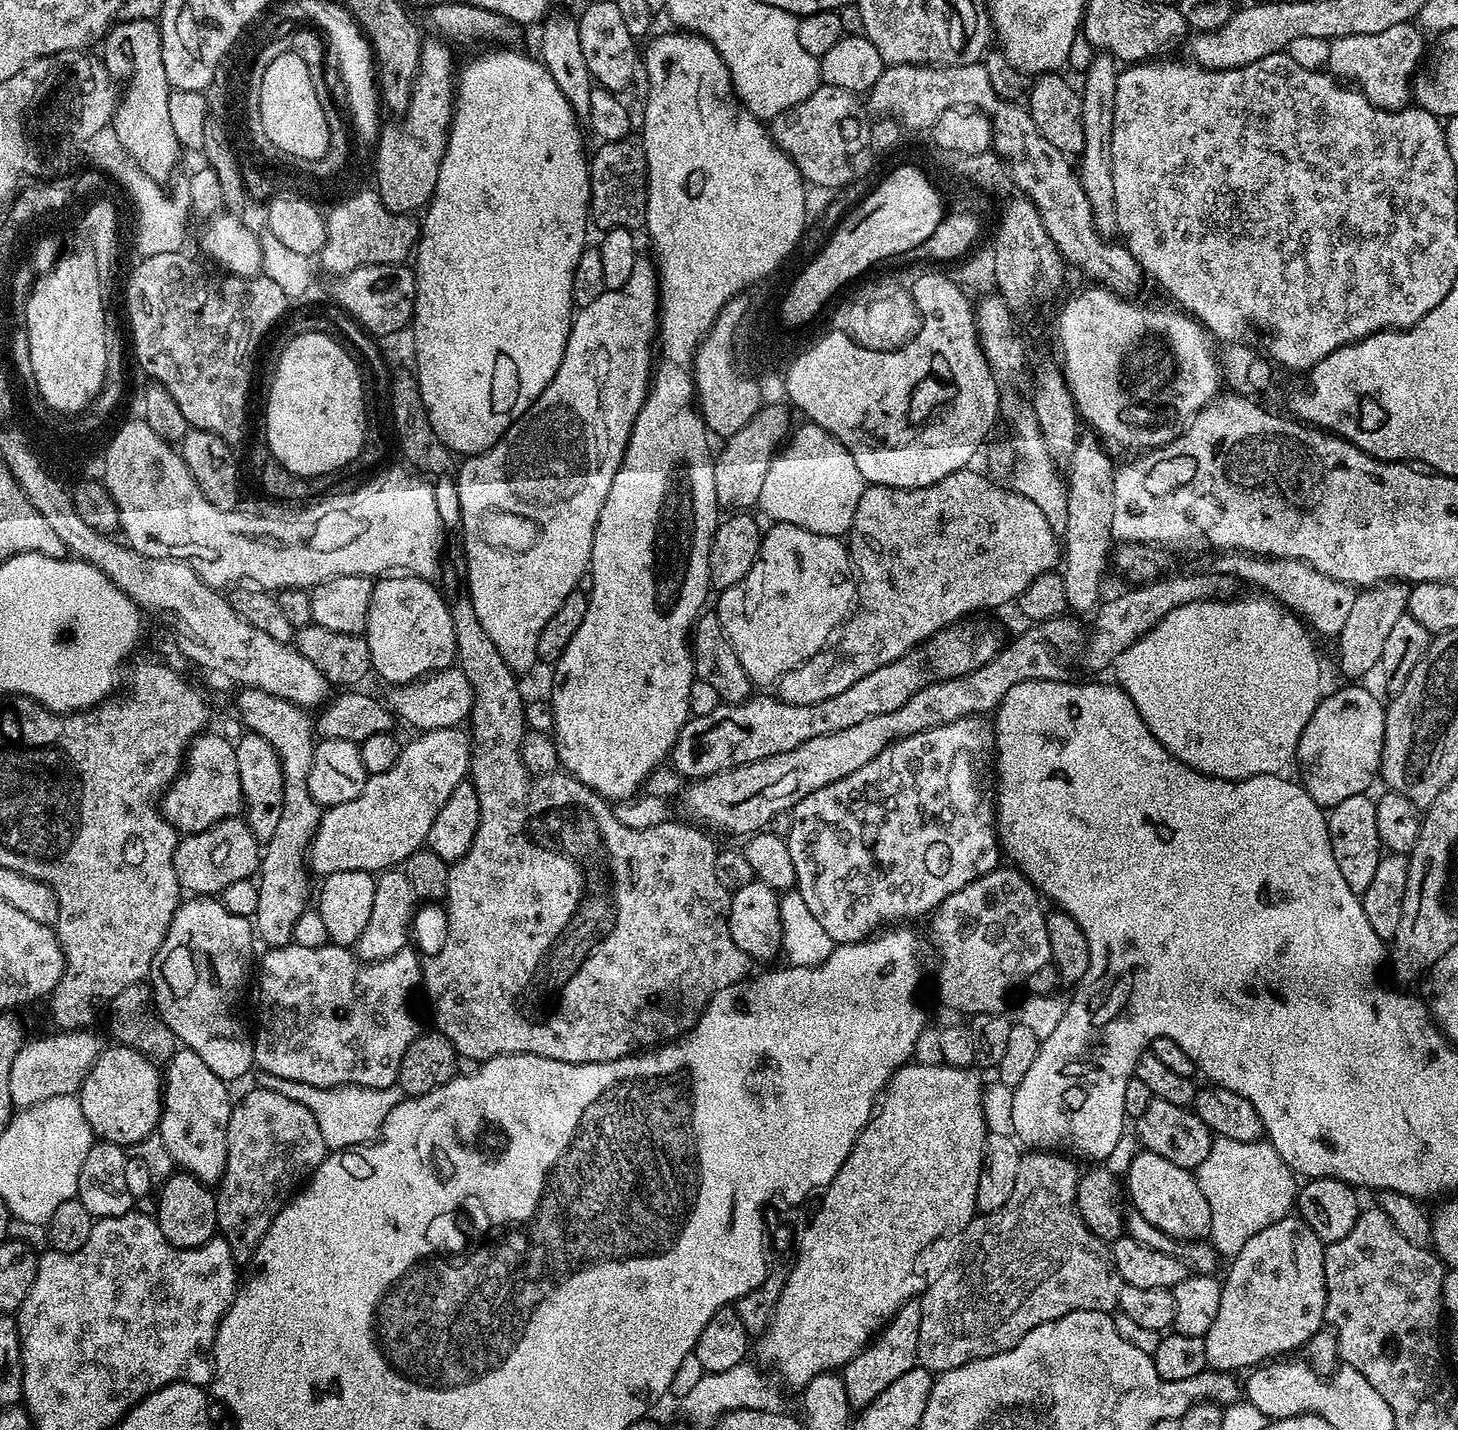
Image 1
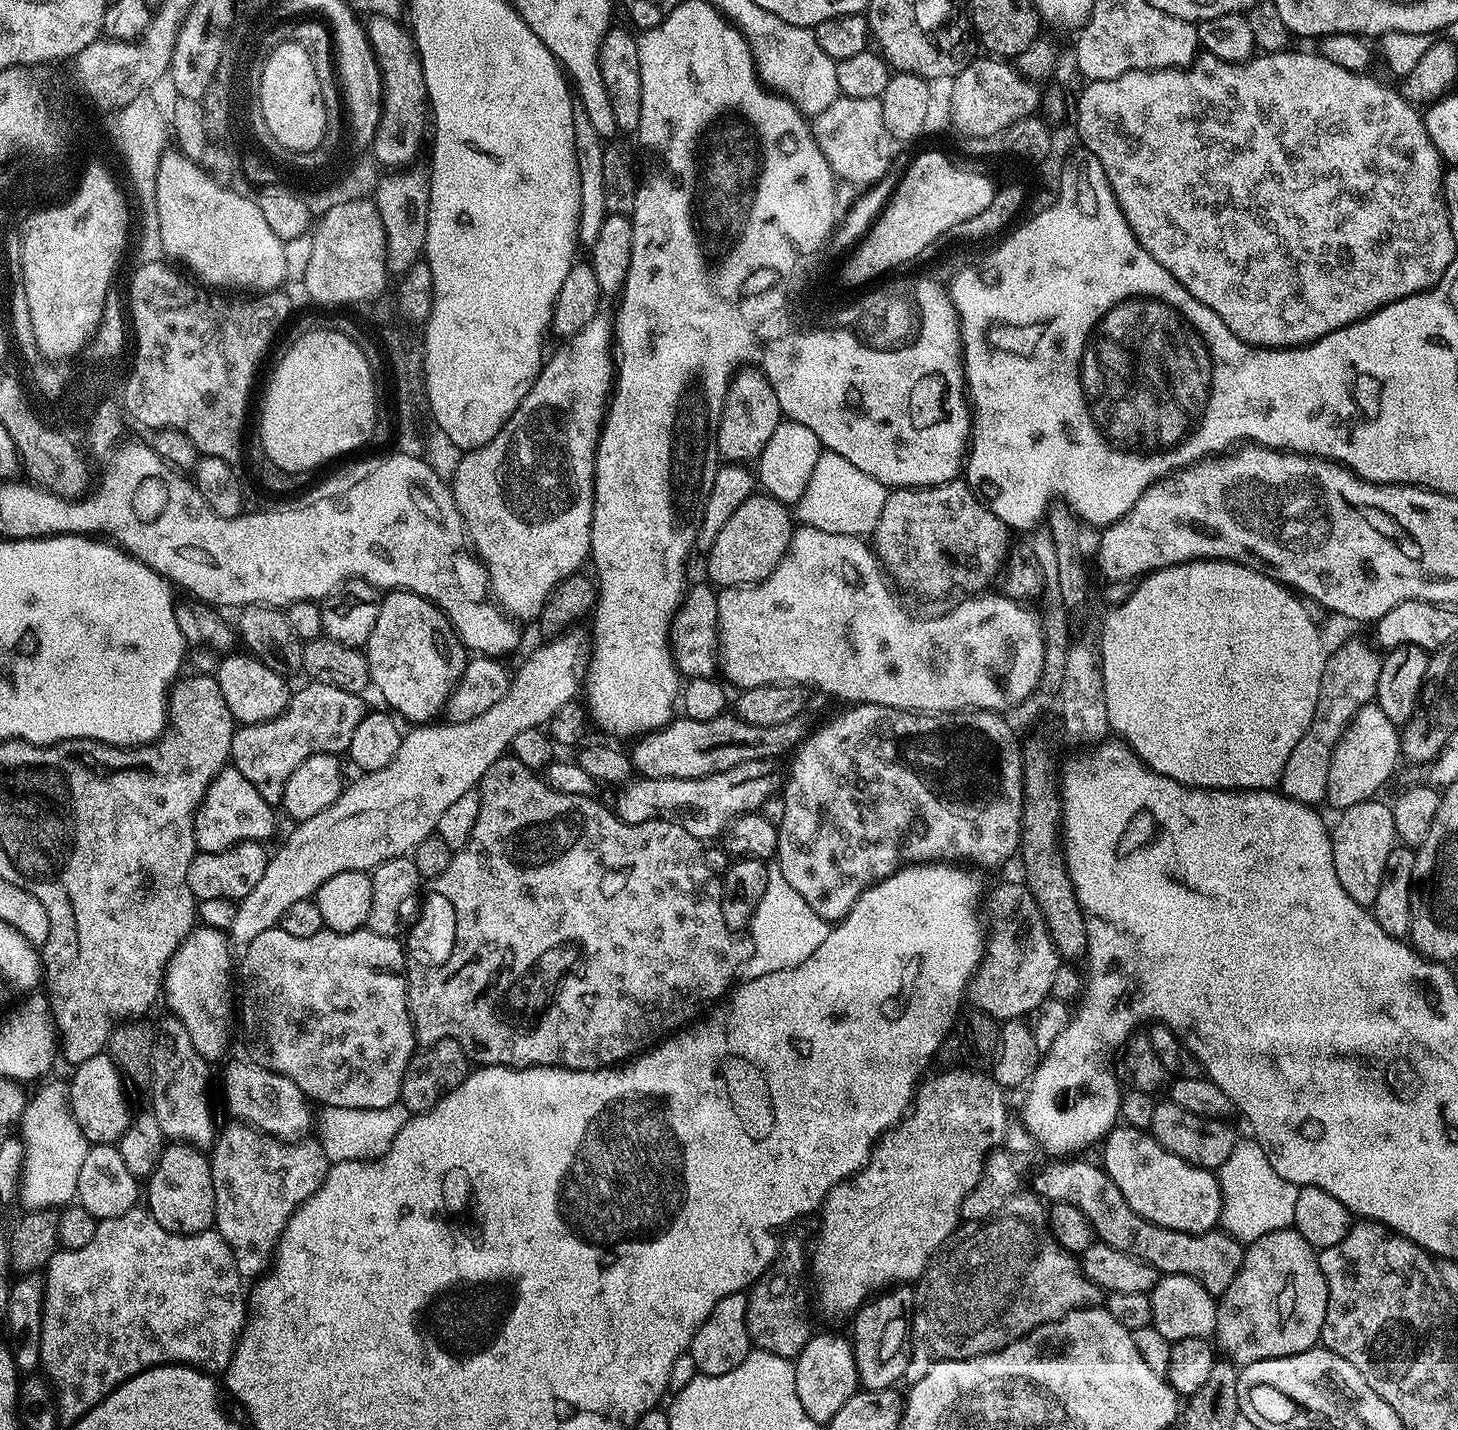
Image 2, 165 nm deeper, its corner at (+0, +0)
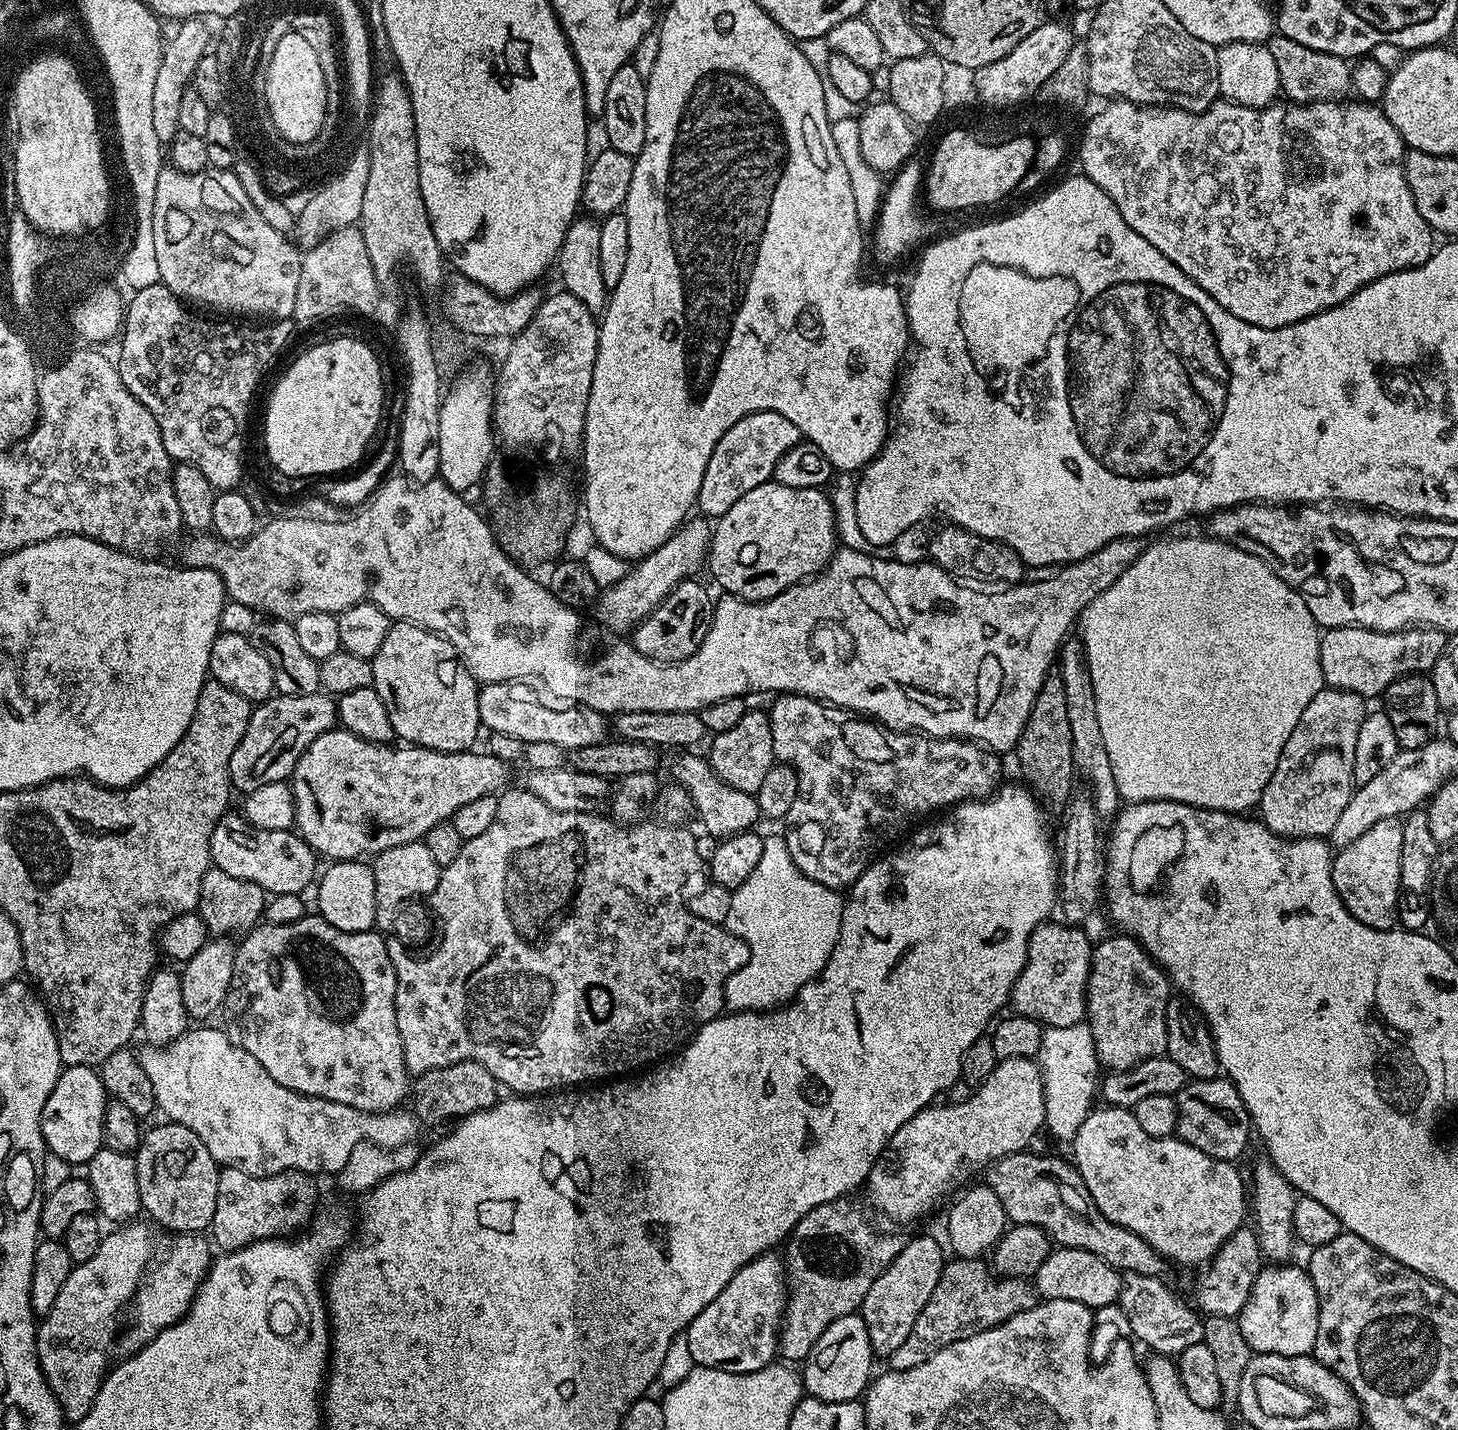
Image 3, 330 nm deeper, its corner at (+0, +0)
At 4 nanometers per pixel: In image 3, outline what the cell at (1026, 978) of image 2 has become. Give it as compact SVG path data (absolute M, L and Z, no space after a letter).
M1045 922L1043 924L1036 925L1034 931L1030 934L1030 938L1028 939L1028 957L1026 958L1026 962L1024 963L1024 968L1020 971L1020 977L1016 979L1014 982L1014 986L1012 987L1012 991L1010 993L1010 1008L1013 1013L1017 1016L1028 1016L1032 1020L1039 1020L1041 1025L1047 1027L1066 1027L1066 1026L1074 1026L1075 1024L1081 1023L1085 1019L1086 1011L1085 1011L1085 992L1088 986L1088 975L1092 966L1092 951L1093 951L1093 941L1088 941L1088 936L1076 926L1069 926L1063 922L1055 922L1056 924L1052 924L1053 922Z

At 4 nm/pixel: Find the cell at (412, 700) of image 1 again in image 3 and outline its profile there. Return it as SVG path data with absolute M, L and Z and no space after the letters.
M522 680L485 684L479 689L479 694L480 722L488 732L514 734L529 745L557 744L565 750L603 744L606 739L604 724L600 721L603 720L601 713L583 706L551 708L550 705L540 701L541 693L533 685Z

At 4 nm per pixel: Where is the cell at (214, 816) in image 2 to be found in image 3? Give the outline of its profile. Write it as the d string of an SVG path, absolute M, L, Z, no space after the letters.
M232 815L223 816L214 826L214 834L210 834L210 854L215 867L234 874L234 878L254 882L272 896L300 894L308 883L313 883L318 872L318 857L295 831L254 828L243 815Z

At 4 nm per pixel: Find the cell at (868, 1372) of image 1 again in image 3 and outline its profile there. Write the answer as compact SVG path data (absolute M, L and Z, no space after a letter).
M916 1236L909 1239L898 1258L874 1278L874 1286L870 1286L870 1294L864 1299L862 1315L870 1334L870 1346L877 1357L891 1358L894 1350L910 1338L910 1330L914 1330L918 1314L922 1314L926 1302L930 1302L930 1294L934 1294L934 1286L938 1286L945 1263L946 1255L934 1237Z

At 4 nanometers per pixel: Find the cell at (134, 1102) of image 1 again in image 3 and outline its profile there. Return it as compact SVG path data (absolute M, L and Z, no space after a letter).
M65 1067L61 1071L58 1082L54 1082L54 1090L50 1090L50 1098L46 1098L46 1106L42 1110L40 1129L44 1139L44 1147L49 1153L62 1158L69 1166L87 1165L89 1160L98 1154L104 1142L104 1112L108 1109L109 1097L104 1091L104 1083L100 1081L100 1073L95 1067Z

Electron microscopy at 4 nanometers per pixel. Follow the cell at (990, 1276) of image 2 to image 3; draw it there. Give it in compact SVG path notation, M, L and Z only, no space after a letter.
M952 1258L945 1263L942 1274L938 1278L938 1286L934 1286L934 1294L930 1294L930 1302L918 1314L914 1322L914 1330L910 1330L910 1338L894 1350L890 1358L890 1368L893 1372L910 1370L918 1366L928 1356L932 1356L938 1350L958 1342L962 1338L970 1338L979 1332L985 1332L991 1328L998 1327L1002 1322L1014 1318L1014 1314L1030 1310L1038 1302L1038 1293L1031 1283L1024 1278L996 1278L1000 1280L991 1280L984 1273L985 1261L980 1258Z

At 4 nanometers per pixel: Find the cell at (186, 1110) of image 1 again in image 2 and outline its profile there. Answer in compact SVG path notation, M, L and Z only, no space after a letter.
M169 1018L160 1024L155 1033L156 1044L152 1048L152 1104L150 1110L158 1118L165 1137L172 1142L193 1146L211 1145L218 1135L218 1127L212 1121L212 1104L208 1101L209 1061L194 1050L186 1026L177 1018Z

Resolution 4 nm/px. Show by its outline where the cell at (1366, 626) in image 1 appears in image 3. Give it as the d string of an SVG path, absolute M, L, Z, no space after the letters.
M1325 686L1321 692L1314 694L1310 706L1302 710L1302 718L1298 718L1294 734L1286 738L1286 746L1282 746L1282 754L1278 758L1278 766L1270 777L1270 782L1266 782L1266 790L1262 790L1258 805L1259 819L1270 831L1289 838L1331 837L1334 826L1338 826L1338 817L1342 815L1342 810L1346 810L1346 802L1350 802L1354 791L1354 746L1358 746L1358 730L1362 730L1366 715L1364 704L1365 697L1356 692Z

